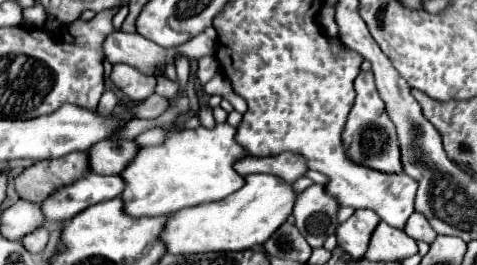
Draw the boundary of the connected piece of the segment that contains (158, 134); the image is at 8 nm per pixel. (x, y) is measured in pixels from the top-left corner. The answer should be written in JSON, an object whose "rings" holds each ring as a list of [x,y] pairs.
{"rings":[[[155,127],[155,129],[143,131],[139,137],[135,137],[135,143],[137,143],[137,145],[141,145],[141,147],[143,147],[143,145],[159,145],[159,143],[163,143],[165,133],[167,133],[167,131],[163,131],[163,129]]]}

